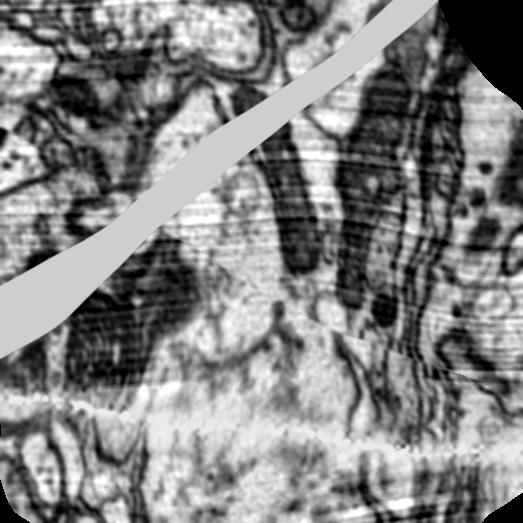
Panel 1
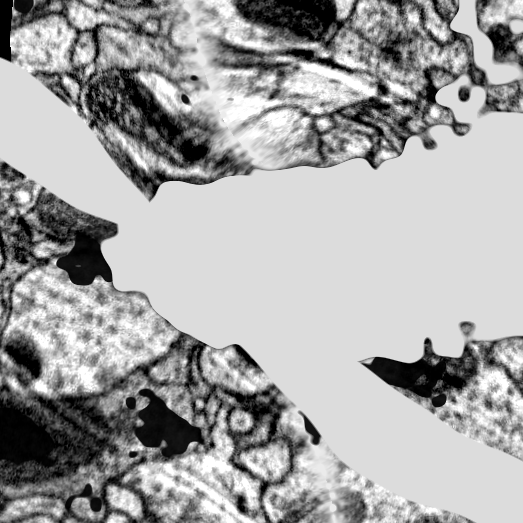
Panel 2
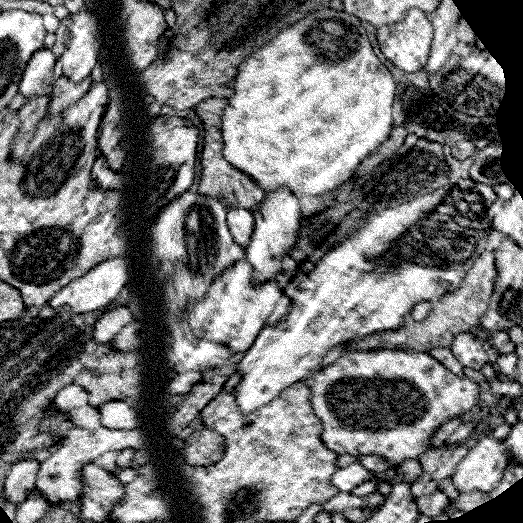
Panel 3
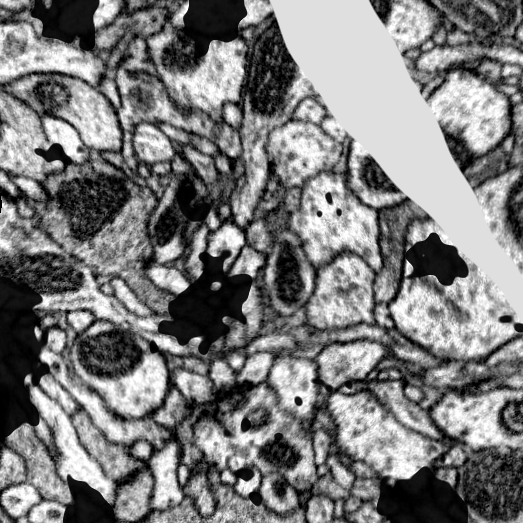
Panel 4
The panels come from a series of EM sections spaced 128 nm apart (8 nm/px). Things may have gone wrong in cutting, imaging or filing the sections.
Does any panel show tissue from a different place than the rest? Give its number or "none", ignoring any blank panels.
1

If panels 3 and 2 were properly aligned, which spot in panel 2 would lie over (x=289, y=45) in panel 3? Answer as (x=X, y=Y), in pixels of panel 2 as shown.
(x=64, y=374)

